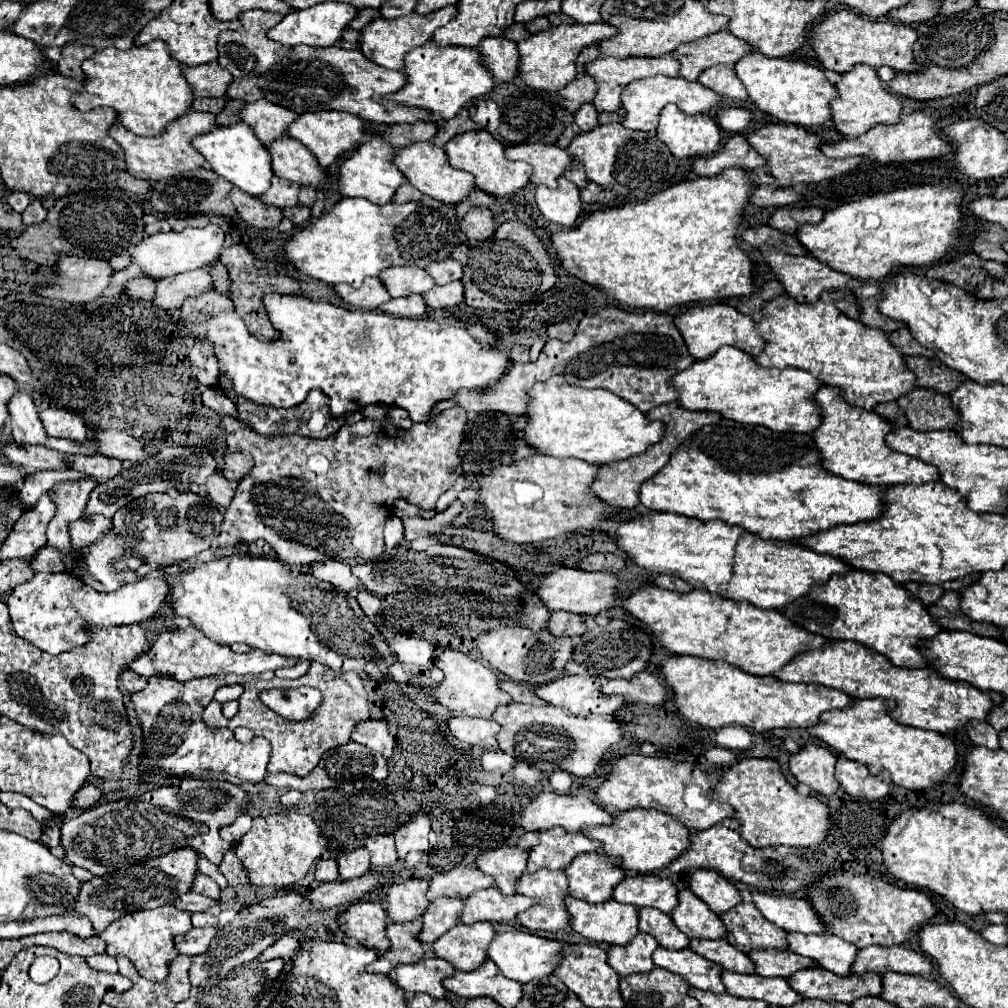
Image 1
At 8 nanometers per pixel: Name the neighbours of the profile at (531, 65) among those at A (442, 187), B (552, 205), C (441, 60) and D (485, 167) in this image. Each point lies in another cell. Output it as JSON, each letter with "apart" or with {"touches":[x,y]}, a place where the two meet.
{"A":"apart","B":"apart","C":"apart","D":"apart"}

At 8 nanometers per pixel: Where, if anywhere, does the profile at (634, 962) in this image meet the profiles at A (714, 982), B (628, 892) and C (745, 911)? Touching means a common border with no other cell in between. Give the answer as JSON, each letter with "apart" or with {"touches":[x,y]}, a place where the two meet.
{"A":{"touches":[652,958]},"B":"apart","C":"apart"}

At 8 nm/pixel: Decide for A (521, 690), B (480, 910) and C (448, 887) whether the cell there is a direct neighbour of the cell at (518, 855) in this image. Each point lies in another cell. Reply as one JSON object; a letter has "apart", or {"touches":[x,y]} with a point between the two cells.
{"A":"apart","B":{"touches":[503,893]},"C":{"touches":[486,873]}}

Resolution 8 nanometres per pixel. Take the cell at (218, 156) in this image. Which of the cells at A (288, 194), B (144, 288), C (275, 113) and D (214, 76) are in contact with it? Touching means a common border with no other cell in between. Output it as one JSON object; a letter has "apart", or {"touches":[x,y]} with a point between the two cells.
{"A":{"touches":[268,188]},"B":"apart","C":{"touches":[255,132]},"D":"apart"}

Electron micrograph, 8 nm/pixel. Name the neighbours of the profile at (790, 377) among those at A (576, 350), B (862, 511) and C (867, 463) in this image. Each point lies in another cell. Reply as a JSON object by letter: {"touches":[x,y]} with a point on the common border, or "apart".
{"A":{"touches":[676,374]},"B":{"touches":[766,426]},"C":{"touches":[820,408]}}

